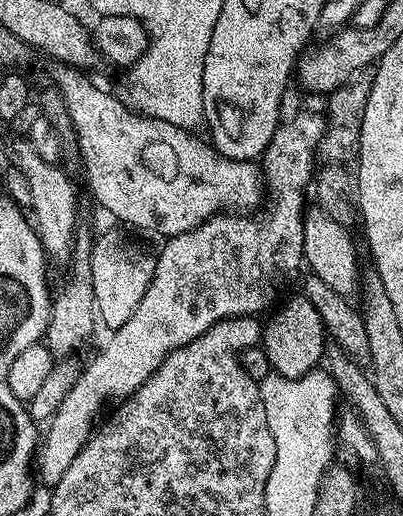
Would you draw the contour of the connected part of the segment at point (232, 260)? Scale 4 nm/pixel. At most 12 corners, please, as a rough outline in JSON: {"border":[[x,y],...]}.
{"border":[[325,118],[280,121],[265,205],[172,234],[41,434],[53,488],[110,398],[298,279]]}

